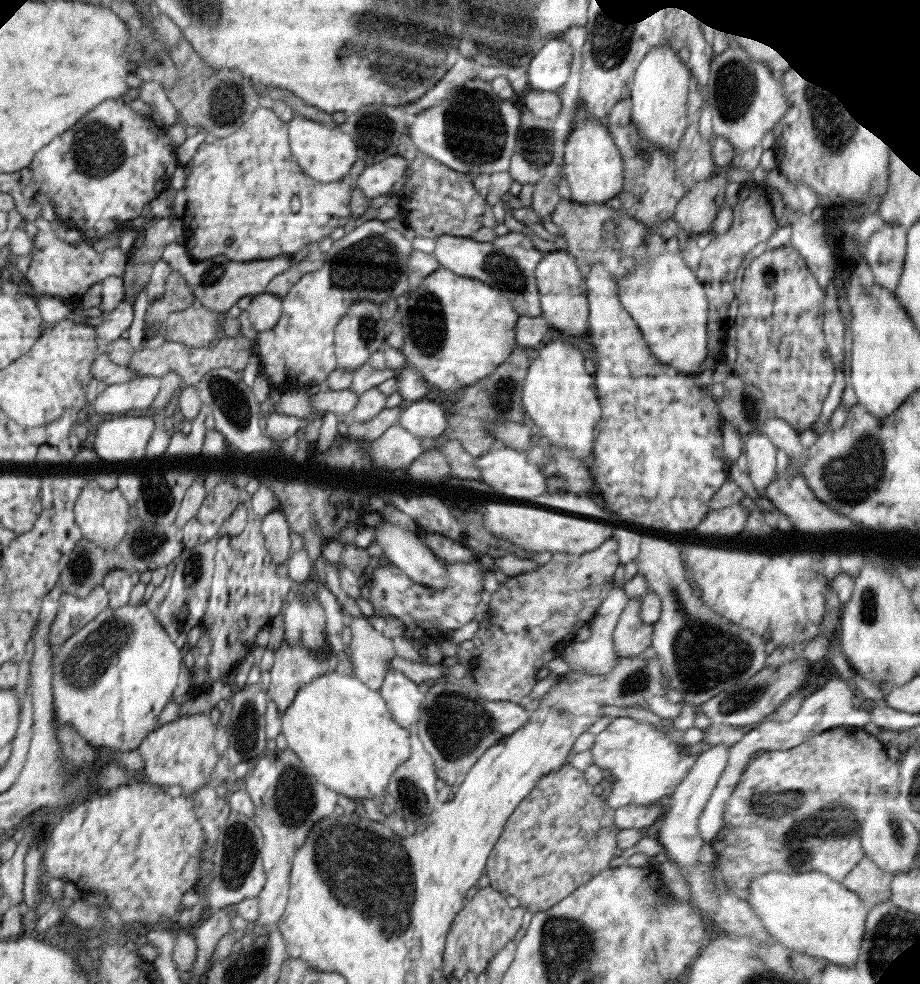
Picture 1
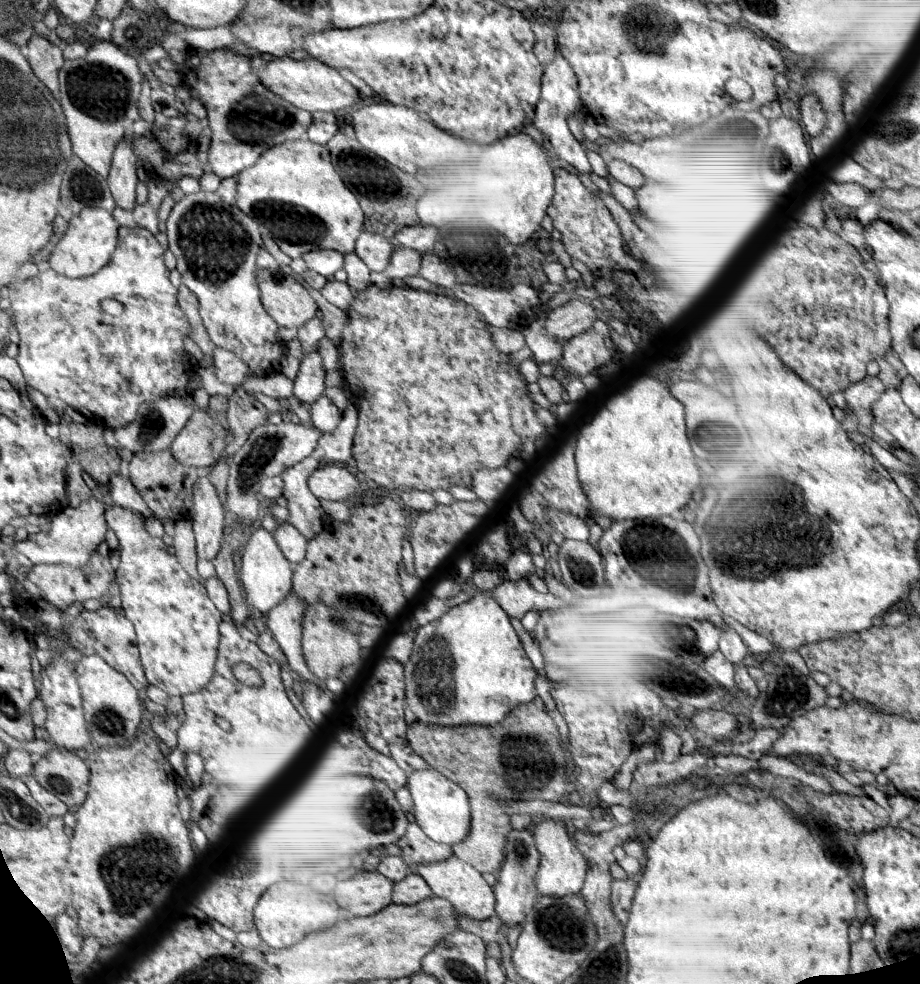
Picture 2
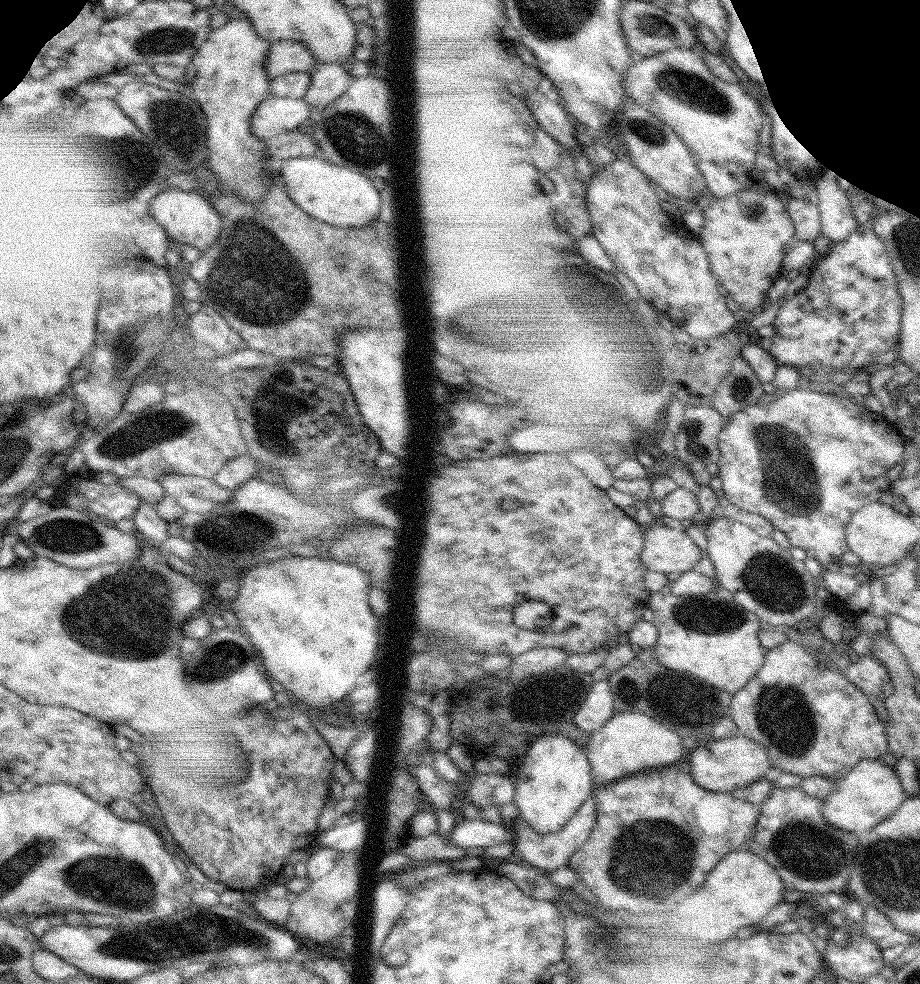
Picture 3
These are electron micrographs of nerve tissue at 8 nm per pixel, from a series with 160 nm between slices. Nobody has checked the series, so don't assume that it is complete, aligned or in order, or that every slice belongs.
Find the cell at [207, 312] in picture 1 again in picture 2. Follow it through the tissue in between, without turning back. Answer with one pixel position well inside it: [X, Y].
[201, 444]

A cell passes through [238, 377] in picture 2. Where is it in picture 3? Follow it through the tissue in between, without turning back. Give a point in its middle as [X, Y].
[680, 505]

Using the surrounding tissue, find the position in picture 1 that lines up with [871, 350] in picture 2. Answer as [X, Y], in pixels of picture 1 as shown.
[530, 904]

